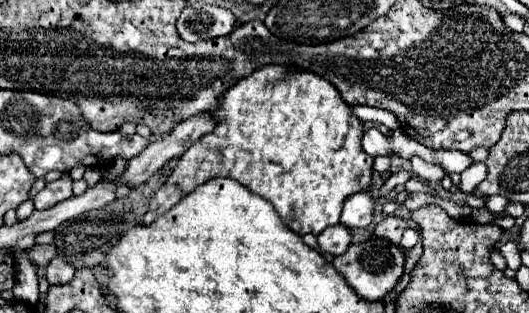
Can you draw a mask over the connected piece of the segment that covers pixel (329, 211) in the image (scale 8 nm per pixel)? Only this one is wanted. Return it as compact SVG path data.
M263 65L249 77L243 77L233 87L229 87L219 97L219 105L211 111L211 117L217 121L215 129L209 135L197 139L179 157L177 167L151 197L149 211L143 215L143 223L155 221L203 181L213 177L231 177L267 199L277 209L283 223L291 231L295 229L297 235L319 235L325 227L339 223L343 199L351 193L365 191L371 183L373 157L361 147L363 123L355 119L353 107L347 107L347 103L339 99L339 91L335 91L331 83L311 71L299 71L299 67Z

